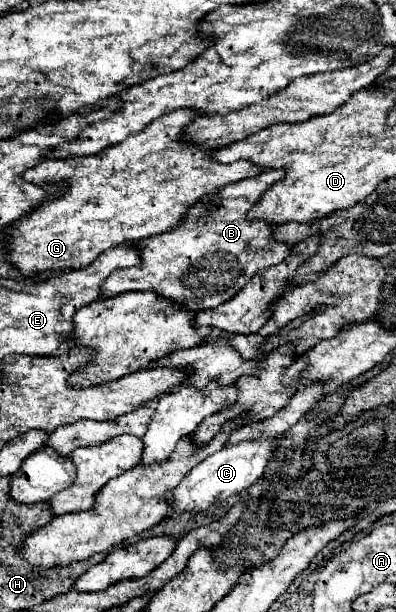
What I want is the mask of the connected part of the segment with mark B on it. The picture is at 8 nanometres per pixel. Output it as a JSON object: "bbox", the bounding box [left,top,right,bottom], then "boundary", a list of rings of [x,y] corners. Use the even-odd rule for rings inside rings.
{"bbox":[102,168,292,310],"boundary":[[[284,168],[266,170],[254,178],[226,186],[218,192],[218,208],[208,216],[204,216],[204,208],[210,202],[204,198],[204,204],[194,206],[180,228],[138,242],[142,256],[140,268],[112,272],[102,286],[102,296],[108,298],[128,290],[158,290],[160,296],[192,306],[192,310],[208,310],[228,302],[256,272],[280,264],[292,254],[292,246],[274,238],[270,222],[248,218],[250,208],[262,198],[268,186],[280,182],[284,176]]]}

